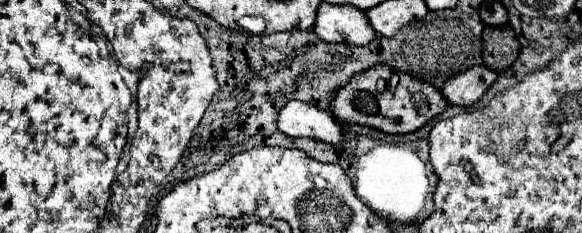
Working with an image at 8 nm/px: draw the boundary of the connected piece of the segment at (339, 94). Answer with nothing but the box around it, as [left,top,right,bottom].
[331,63,447,133]

